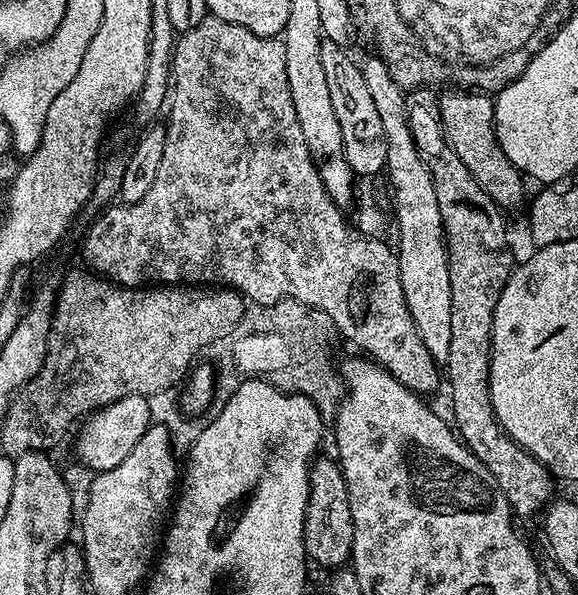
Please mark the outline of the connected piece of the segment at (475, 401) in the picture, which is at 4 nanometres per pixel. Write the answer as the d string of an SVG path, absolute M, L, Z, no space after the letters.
M413 87L404 96L408 106L408 124L410 134L414 136L414 145L418 145L418 157L426 161L426 169L430 169L430 177L434 181L434 193L438 197L438 209L444 222L444 234L448 249L448 268L450 269L450 353L446 364L446 383L452 386L452 415L455 430L465 447L490 469L494 481L502 489L506 501L513 512L524 519L531 515L539 516L553 502L552 483L554 476L547 467L538 462L530 452L522 449L512 440L496 421L496 414L488 392L488 370L492 360L492 326L494 325L494 309L498 305L498 297L502 297L502 289L514 270L512 263L512 247L508 244L508 227L504 224L505 212L496 206L490 196L474 181L470 169L462 165L462 157L450 149L444 136L440 120L438 95L430 87Z

